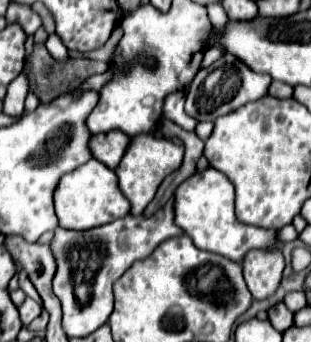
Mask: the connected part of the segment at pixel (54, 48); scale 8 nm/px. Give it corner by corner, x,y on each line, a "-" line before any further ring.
50,34
48,42
46,42
46,48
48,48
48,52
50,52
50,56
52,56
52,58
58,58
58,62
64,62
66,58
70,58
70,56
68,56
66,46
58,40
58,36
56,36
56,34

